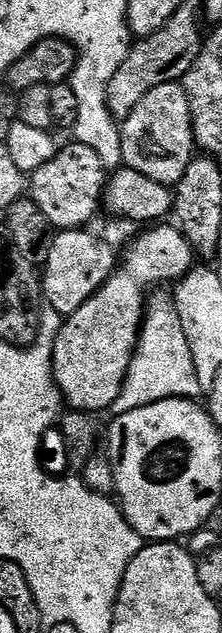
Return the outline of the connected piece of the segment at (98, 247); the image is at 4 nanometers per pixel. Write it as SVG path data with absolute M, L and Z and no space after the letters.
M89 230L58 231L50 243L49 256L43 265L43 296L48 307L58 317L70 316L109 281L114 267L113 248L107 241L92 236Z

